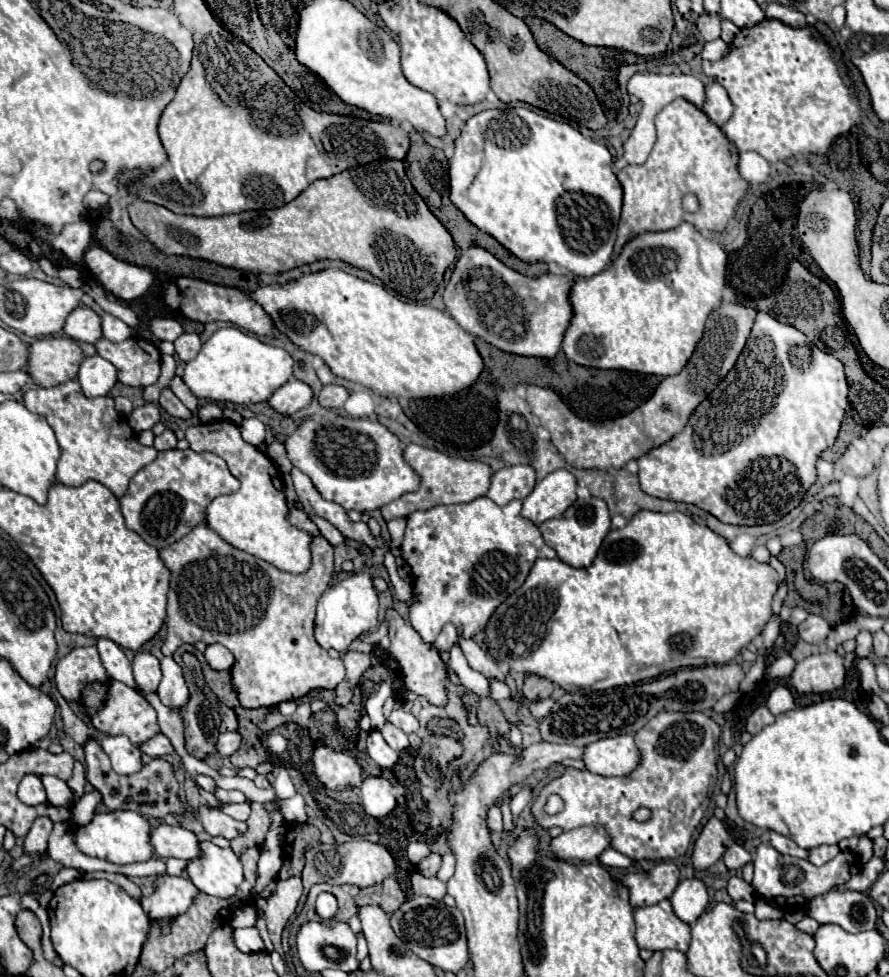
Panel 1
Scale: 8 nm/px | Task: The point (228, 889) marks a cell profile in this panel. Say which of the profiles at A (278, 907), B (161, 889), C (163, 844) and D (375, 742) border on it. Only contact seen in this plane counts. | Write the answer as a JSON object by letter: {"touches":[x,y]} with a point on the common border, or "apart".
{"A":"apart","B":{"touches":[193,884]},"C":{"touches":[199,852]},"D":"apart"}

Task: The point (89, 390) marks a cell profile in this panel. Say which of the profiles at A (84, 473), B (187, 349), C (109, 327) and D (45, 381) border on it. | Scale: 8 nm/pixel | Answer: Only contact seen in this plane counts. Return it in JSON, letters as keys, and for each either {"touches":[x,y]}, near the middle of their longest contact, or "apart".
{"A":{"touches":[85,395]},"B":"apart","C":"apart","D":{"touches":[78,367]}}

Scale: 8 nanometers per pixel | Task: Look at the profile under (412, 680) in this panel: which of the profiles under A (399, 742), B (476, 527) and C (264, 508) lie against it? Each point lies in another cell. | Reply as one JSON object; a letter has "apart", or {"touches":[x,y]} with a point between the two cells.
{"A":"apart","B":{"touches":[418,633]},"C":"apart"}

